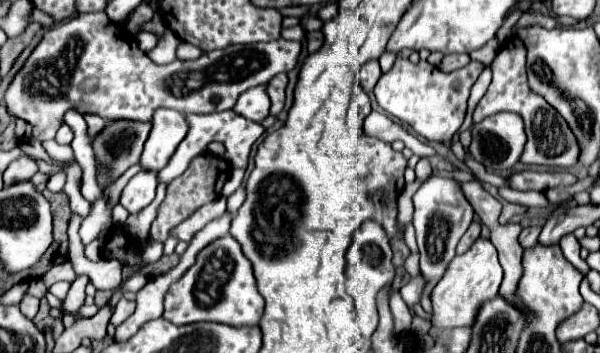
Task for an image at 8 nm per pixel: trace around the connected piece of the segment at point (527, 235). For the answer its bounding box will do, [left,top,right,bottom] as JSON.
[519,226,541,248]

